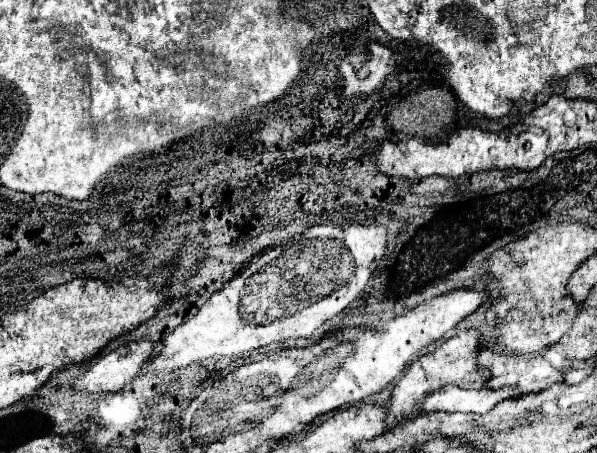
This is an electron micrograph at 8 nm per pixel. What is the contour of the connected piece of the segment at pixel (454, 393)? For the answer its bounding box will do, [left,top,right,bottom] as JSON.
[422,387,518,413]

